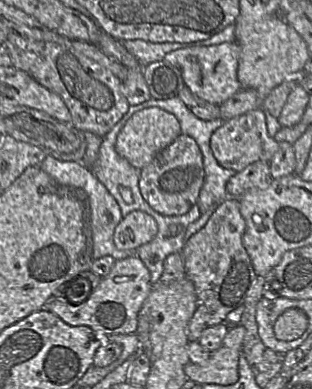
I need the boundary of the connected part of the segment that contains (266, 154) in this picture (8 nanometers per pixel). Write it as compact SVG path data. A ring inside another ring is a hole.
M258 108L224 121L210 138L210 147L218 163L239 172L257 161L270 162L280 148L280 142L268 134L266 119L266 112Z

